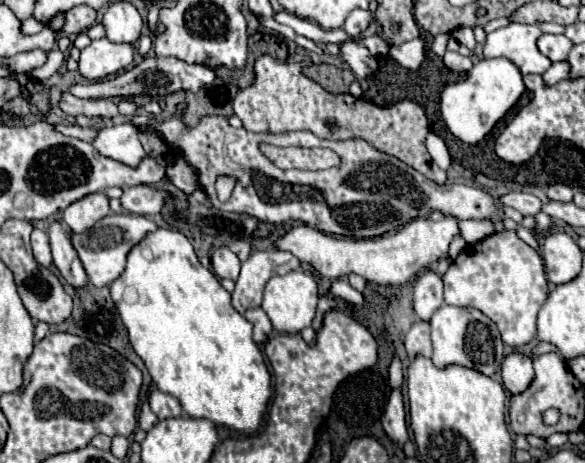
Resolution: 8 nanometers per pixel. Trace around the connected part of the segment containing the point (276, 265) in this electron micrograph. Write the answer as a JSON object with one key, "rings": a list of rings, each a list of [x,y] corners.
{"rings":[[[284,250],[254,252],[246,262],[242,262],[236,288],[232,292],[232,306],[244,314],[248,308],[258,308],[262,302],[264,284],[276,274],[288,274],[298,270],[302,262]]]}

